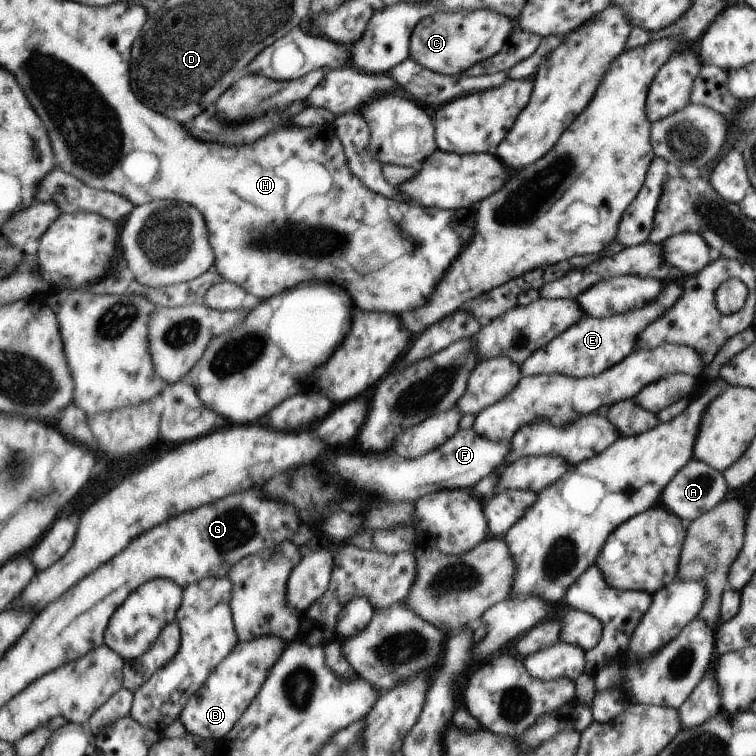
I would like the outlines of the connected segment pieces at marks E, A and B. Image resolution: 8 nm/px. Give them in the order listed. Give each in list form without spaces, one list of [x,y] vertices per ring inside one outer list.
[[[666,282],[663,292],[659,294],[655,302],[651,302],[651,304],[647,304],[642,308],[613,314],[607,316],[607,318],[584,316],[570,329],[547,342],[546,346],[541,346],[541,348],[535,350],[520,365],[521,377],[558,373],[574,378],[582,378],[597,376],[597,374],[607,371],[611,366],[618,365],[620,361],[623,361],[623,358],[633,353],[633,349],[637,345],[638,335],[646,329],[647,324],[651,324],[665,310],[669,310],[681,294],[682,286],[680,283]]]
[[[693,458],[686,466],[683,466],[683,469],[679,470],[662,491],[658,505],[673,511],[678,518],[690,523],[702,513],[714,509],[720,501],[727,497],[725,492],[727,492],[725,476],[713,467],[706,466],[705,463]]]
[[[261,636],[247,643],[240,643],[225,660],[207,678],[205,685],[190,699],[179,719],[187,726],[188,733],[203,740],[219,740],[239,723],[239,720],[250,709],[255,698],[259,696],[270,677],[271,670],[281,660],[289,644],[279,636]]]

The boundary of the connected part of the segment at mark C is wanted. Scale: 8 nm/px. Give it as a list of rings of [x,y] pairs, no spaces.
[[[487,8],[471,12],[435,12],[415,24],[410,37],[408,58],[431,72],[458,76],[473,64],[497,54],[515,27],[515,23],[507,16]]]

